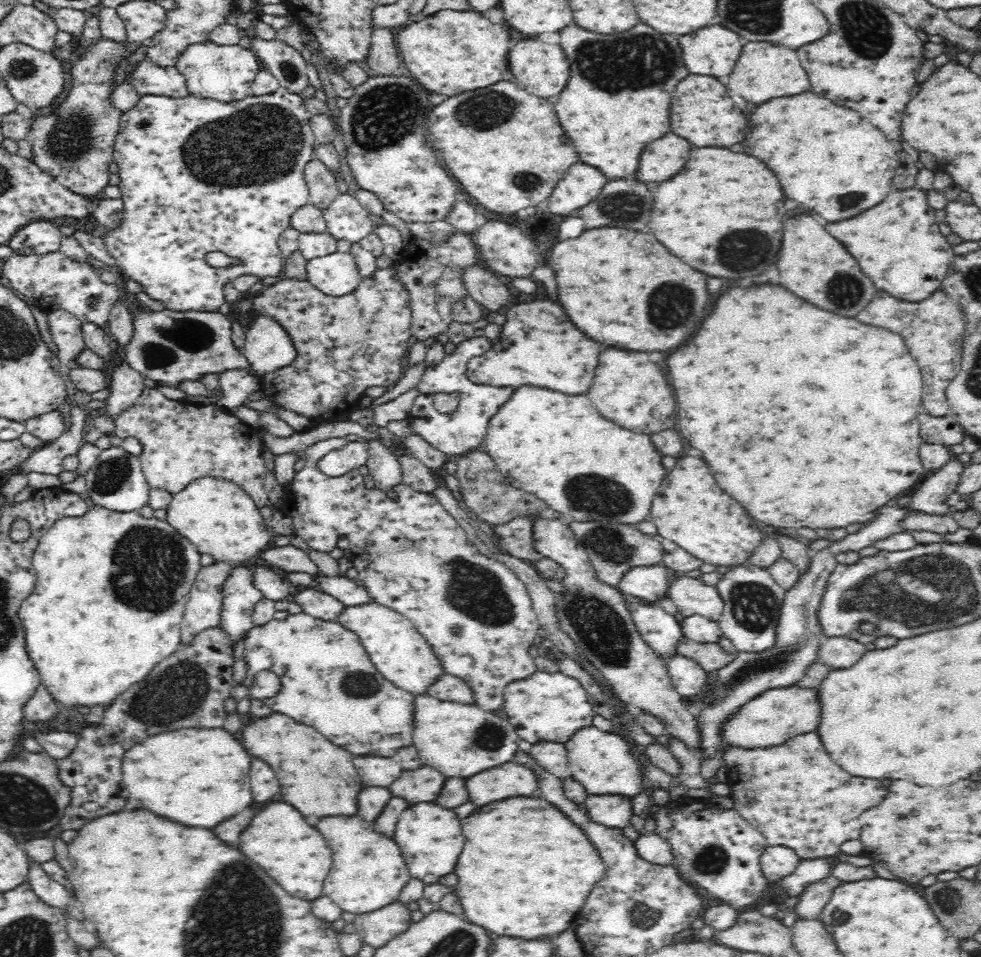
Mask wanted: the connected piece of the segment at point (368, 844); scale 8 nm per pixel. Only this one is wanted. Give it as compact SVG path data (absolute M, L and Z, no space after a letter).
M334 816L320 820L316 826L328 840L334 862L324 882L324 894L344 912L362 915L384 908L398 900L402 888L412 878L398 844L372 830L358 816Z

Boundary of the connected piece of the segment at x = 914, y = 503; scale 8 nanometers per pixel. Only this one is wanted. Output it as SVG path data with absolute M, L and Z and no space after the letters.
M952 458L943 468L929 473L923 479L919 490L910 498L908 507L915 513L928 516L950 514L946 502L952 492L957 492L962 472L962 464Z

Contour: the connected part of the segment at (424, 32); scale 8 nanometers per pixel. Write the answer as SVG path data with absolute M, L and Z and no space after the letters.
M440 10L420 22L394 32L395 46L412 78L424 88L438 94L454 96L464 90L484 88L500 80L514 80L508 68L510 30L504 24L492 24L486 16L474 10Z

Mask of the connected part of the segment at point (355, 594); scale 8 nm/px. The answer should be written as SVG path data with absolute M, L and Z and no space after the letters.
M321 574L314 583L318 583L322 590L338 597L338 600L344 602L347 607L375 602L365 587L356 585L352 579L341 574L335 577Z

